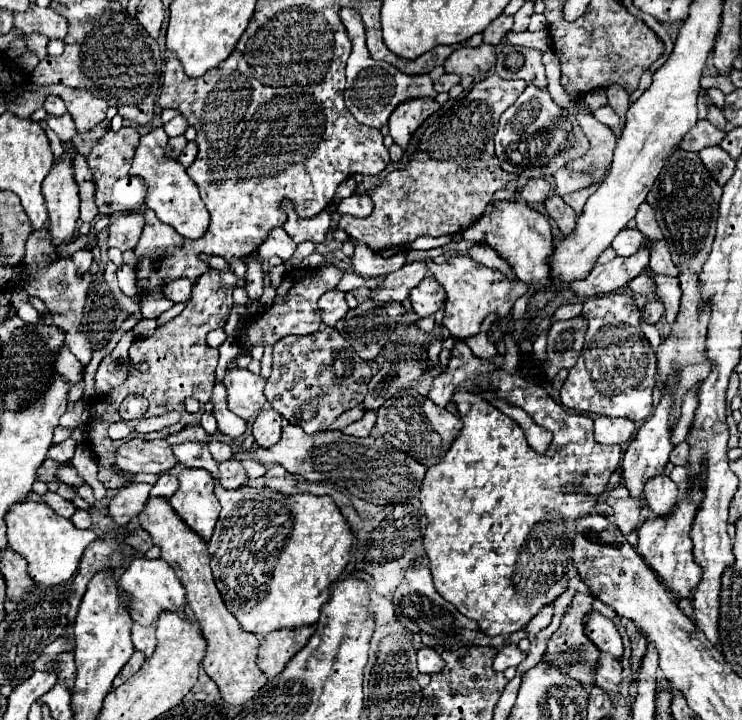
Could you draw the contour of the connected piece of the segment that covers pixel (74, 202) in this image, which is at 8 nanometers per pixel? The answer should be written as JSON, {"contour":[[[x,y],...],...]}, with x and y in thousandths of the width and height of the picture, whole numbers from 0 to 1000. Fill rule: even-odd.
{"contour":[[[86,210],[73,221],[73,232],[57,254],[57,268],[62,276],[65,307],[70,338],[78,343],[100,329],[105,307],[105,254],[100,249],[100,213]]]}

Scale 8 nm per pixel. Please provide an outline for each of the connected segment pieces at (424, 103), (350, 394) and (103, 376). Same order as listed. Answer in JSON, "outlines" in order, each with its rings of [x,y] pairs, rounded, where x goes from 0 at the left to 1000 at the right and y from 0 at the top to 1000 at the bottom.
{"outlines":[[[[555,138],[555,143],[542,143],[539,149],[534,149],[523,171],[526,190],[531,193],[531,199],[547,207],[561,179],[590,151],[593,149],[585,138],[561,138],[561,140]]],[[[434,454],[429,463],[410,468],[391,465],[369,479],[369,507],[356,549],[388,588],[407,593],[412,601],[429,601],[439,599],[458,574],[491,557],[499,526],[499,507],[477,493],[450,454]]],[[[178,460],[167,463],[167,468],[156,479],[156,485],[146,496],[137,499],[137,504],[129,515],[129,546],[132,549],[146,546],[151,538],[167,532],[167,526],[173,524],[173,482],[175,482],[178,471],[181,471]]]]}

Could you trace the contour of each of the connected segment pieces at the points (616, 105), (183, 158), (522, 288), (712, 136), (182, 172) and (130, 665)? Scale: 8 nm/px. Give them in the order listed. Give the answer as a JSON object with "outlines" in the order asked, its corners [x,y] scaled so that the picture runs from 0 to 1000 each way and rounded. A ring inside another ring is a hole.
{"outlines":[[[[825,118],[825,121],[819,121],[817,124],[817,129],[819,129],[819,143],[822,143],[822,149],[830,154],[830,160],[841,168],[844,165],[844,154],[846,154],[846,149],[849,149],[849,140],[846,140],[846,129],[836,121],[836,118]]],[[[253,196],[253,201],[248,204],[245,215],[240,218],[240,224],[243,224],[248,232],[253,232],[253,229],[264,221],[264,215],[267,215],[267,201],[264,201],[264,196]]],[[[631,354],[606,357],[601,365],[588,368],[582,379],[585,379],[585,388],[601,401],[604,415],[601,415],[601,429],[598,429],[598,451],[606,457],[609,468],[615,471],[644,465],[650,446],[663,435],[668,435],[668,446],[663,449],[663,457],[658,457],[658,463],[666,460],[671,454],[671,446],[687,438],[693,418],[712,404],[709,393],[698,388],[685,388],[671,374],[660,374],[650,365],[642,365]]],[[[941,168],[925,188],[922,188],[922,193],[919,193],[919,199],[916,199],[916,207],[922,207],[922,210],[943,210],[943,207],[949,207],[949,204],[954,204],[954,201],[968,201],[970,196],[973,196],[973,190],[976,190],[976,182],[970,182],[970,179],[965,179],[957,168]]],[[[218,176],[194,188],[183,207],[183,218],[175,232],[175,243],[191,246],[197,251],[197,263],[199,263],[197,288],[205,290],[218,310],[232,313],[251,332],[270,332],[283,313],[283,296],[270,276],[267,260],[251,243],[251,235],[240,224],[221,218],[224,196],[226,196],[226,188]]],[[[181,904],[181,910],[175,913],[175,918],[173,918],[173,921],[167,924],[167,929],[156,938],[156,943],[154,943],[154,949],[151,949],[151,957],[162,954],[170,943],[175,943],[183,932],[189,932],[191,921],[194,921],[194,910],[189,910],[189,904]]]]}

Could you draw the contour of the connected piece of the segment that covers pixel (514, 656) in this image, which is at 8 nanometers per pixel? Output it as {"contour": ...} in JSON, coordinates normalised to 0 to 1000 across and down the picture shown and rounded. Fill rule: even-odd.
{"contour":[[[682,896],[674,901],[674,907],[666,913],[666,929],[668,932],[682,932],[685,926],[695,926],[704,921],[709,913],[706,904],[698,901],[698,896]]]}

